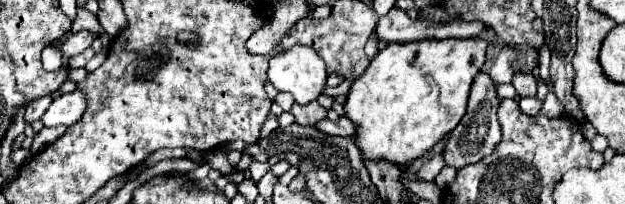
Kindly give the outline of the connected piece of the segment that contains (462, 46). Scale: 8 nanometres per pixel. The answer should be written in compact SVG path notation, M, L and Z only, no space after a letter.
M467 38L467 40L417 40L417 42L407 42L407 44L387 44L387 48L383 48L367 66L365 74L361 74L361 78L357 78L349 90L347 102L345 102L345 114L347 118L351 118L353 122L359 124L357 128L357 146L363 150L363 154L369 154L369 158L389 158L389 162L393 164L407 164L411 160L421 158L429 148L433 148L441 138L445 138L461 120L461 116L465 114L467 108L467 98L469 98L469 88L473 78L481 72L483 64L485 64L485 50L487 50L487 42L481 38Z

